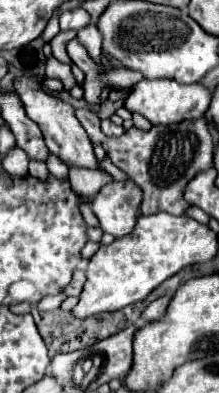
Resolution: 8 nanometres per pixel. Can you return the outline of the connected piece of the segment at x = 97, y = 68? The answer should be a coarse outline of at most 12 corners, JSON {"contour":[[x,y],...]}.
{"contour":[[67,42],[73,64],[85,72],[85,100],[103,88],[133,88],[143,76],[125,66],[97,64],[83,44]]}

